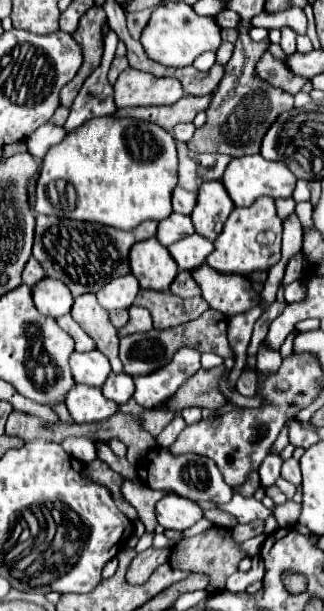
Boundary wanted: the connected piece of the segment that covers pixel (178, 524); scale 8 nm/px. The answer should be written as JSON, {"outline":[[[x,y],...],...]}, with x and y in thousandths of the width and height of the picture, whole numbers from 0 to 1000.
{"outline":[[[512,810],[481,823],[481,846],[506,866],[568,869],[623,849],[623,843],[630,836],[605,823],[549,810]]]}

